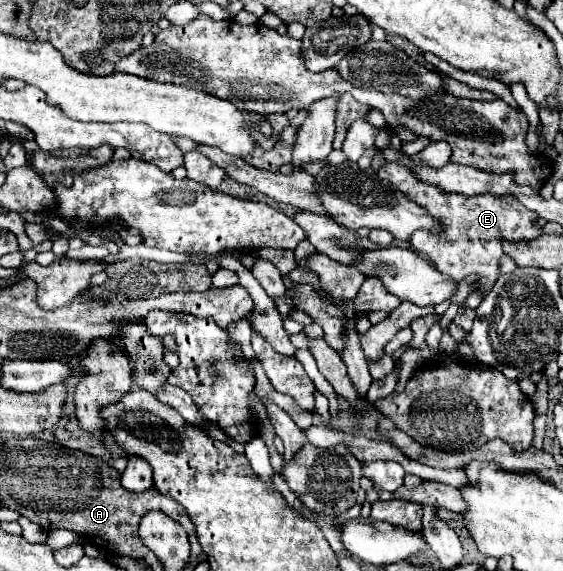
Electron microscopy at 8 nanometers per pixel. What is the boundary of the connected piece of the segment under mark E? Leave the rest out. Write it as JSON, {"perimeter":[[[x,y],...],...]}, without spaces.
{"perimeter":[[[386,162],[377,171],[377,175],[389,181],[407,199],[425,207],[425,211],[441,223],[439,233],[431,233],[427,229],[415,231],[409,239],[411,247],[429,261],[433,261],[433,265],[441,273],[447,273],[457,281],[461,281],[469,273],[481,275],[479,289],[485,293],[489,293],[489,287],[493,287],[493,283],[499,277],[499,257],[503,255],[501,239],[507,237],[509,241],[519,241],[519,239],[533,239],[543,233],[541,227],[535,225],[537,215],[533,211],[527,211],[527,207],[523,207],[519,201],[513,201],[511,195],[495,197],[491,193],[483,193],[467,197],[461,193],[447,193],[437,185],[419,181],[409,167],[404,167],[400,163]]]}

